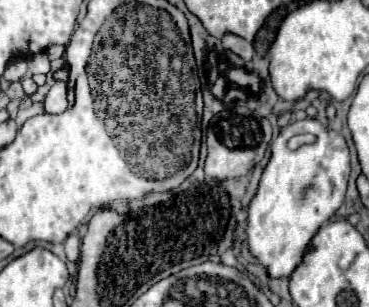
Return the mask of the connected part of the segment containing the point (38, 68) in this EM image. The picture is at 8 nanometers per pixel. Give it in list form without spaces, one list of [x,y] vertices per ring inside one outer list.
[[[45,52],[29,56],[29,58],[25,58],[25,62],[27,62],[31,74],[49,74],[49,70],[51,70],[51,62]]]

